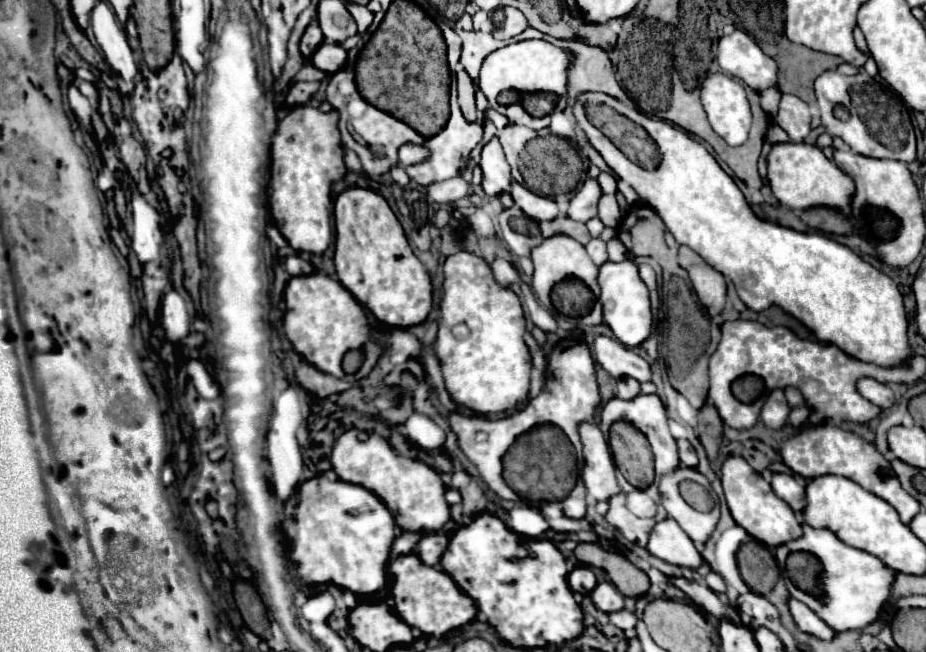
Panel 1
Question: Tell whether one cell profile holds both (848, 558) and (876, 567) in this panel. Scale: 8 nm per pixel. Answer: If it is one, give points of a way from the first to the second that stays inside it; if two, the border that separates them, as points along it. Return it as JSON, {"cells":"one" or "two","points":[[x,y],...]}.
{"cells":"one","points":[[862,561]]}

